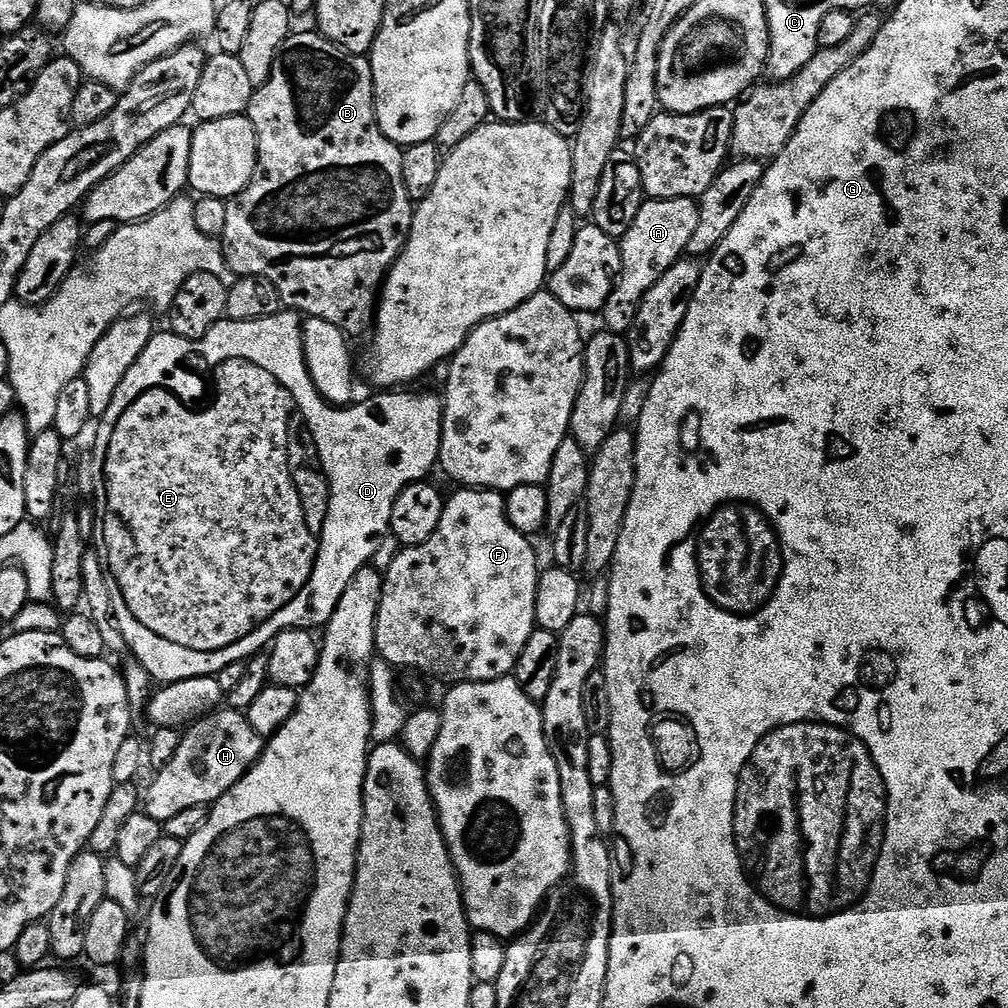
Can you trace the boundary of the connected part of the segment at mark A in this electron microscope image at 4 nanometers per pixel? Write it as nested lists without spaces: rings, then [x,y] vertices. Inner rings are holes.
[[[670,198],[669,200],[645,199],[638,210],[633,225],[619,241],[621,252],[621,268],[615,288],[609,295],[602,309],[602,317],[607,331],[627,334],[632,329],[638,308],[643,299],[656,282],[677,264],[687,253],[690,238],[694,238],[694,230],[698,230],[700,221],[700,205],[695,199]]]

